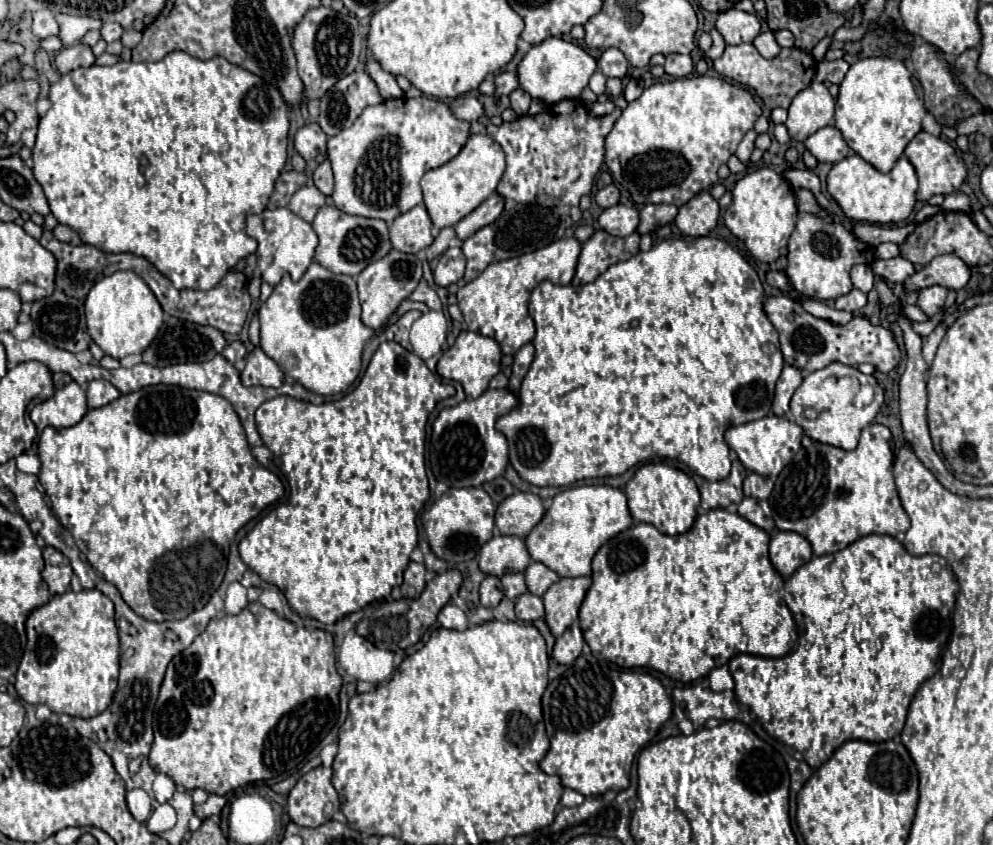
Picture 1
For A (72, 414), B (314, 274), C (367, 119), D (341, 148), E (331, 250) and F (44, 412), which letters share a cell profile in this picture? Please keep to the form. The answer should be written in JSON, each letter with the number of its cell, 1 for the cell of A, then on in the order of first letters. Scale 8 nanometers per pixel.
{"A":1,"B":2,"C":3,"D":3,"E":4,"F":1}

